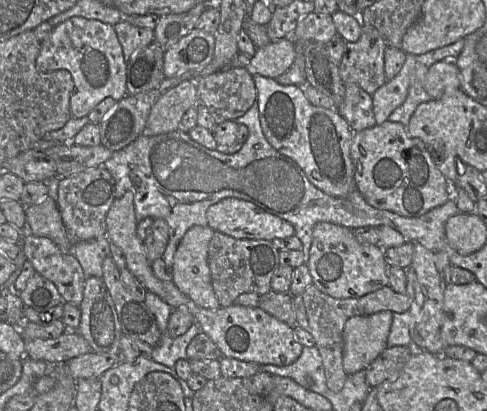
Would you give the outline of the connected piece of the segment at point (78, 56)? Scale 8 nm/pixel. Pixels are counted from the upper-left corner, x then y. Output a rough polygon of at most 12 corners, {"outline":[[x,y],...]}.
{"outline":[[75,16],[41,41],[40,73],[64,69],[72,118],[127,95],[114,27]]}

